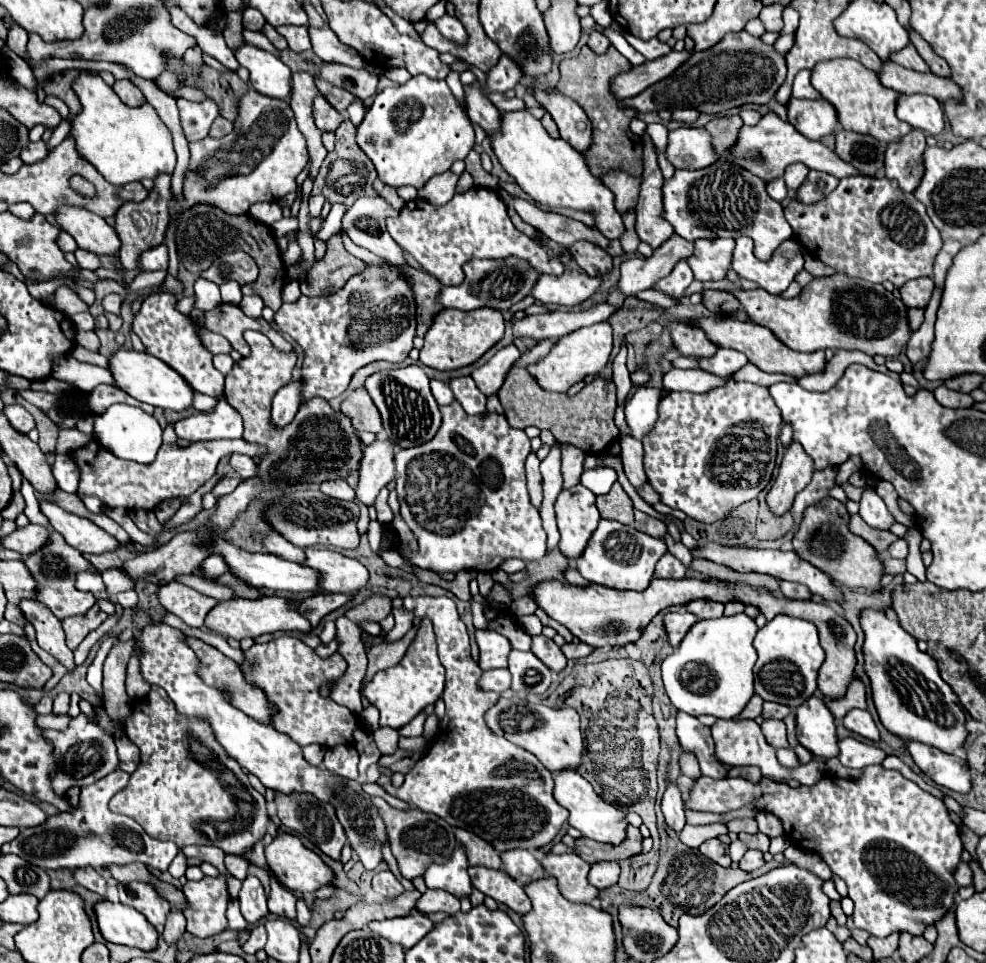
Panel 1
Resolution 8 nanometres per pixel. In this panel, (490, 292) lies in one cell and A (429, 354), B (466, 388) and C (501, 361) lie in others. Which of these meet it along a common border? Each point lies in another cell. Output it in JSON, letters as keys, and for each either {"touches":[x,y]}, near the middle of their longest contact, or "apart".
{"A":{"touches":[474,308]},"B":"apart","C":"apart"}

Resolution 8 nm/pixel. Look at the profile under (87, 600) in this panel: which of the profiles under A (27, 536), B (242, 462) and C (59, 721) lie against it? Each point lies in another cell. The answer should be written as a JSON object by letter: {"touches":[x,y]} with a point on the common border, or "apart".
{"A":{"touches":[49,535]},"B":"apart","C":"apart"}

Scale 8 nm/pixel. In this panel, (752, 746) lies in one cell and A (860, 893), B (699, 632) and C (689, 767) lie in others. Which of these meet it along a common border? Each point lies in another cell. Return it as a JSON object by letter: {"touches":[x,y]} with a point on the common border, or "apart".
{"A":{"touches":[813,783]},"B":{"touches":[727,718]},"C":"apart"}

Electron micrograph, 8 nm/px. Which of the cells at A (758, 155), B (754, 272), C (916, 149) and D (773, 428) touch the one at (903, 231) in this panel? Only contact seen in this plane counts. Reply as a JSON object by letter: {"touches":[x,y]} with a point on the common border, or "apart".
{"A":{"touches":[848,175]},"B":{"touches":[798,242]},"C":{"touches":[898,184]},"D":"apart"}

